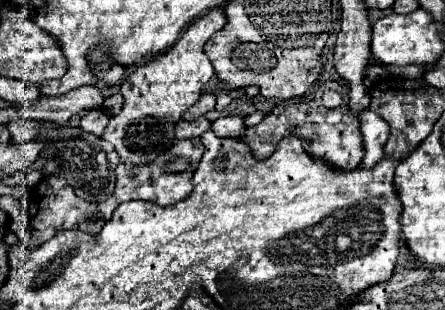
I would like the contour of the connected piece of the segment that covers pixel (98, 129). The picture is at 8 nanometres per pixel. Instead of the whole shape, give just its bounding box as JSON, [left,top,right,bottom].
[80,110,108,136]

